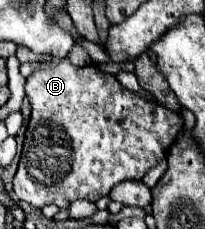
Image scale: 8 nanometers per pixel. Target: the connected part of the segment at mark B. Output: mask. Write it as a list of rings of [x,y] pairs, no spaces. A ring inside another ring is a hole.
[[[49,57],[49,61],[43,61],[41,63],[41,69],[33,71],[29,77],[27,77],[27,97],[29,97],[29,103],[31,103],[31,119],[29,119],[29,125],[27,125],[27,131],[25,131],[25,143],[23,143],[23,153],[21,153],[21,161],[19,161],[19,199],[21,201],[27,201],[31,203],[33,207],[45,207],[45,205],[57,205],[59,209],[69,209],[69,205],[77,199],[89,199],[89,201],[97,201],[105,195],[109,195],[109,191],[121,183],[121,181],[127,181],[127,179],[143,179],[143,175],[159,161],[167,155],[169,147],[173,145],[173,141],[177,139],[181,127],[183,127],[183,119],[179,113],[163,107],[163,105],[157,105],[157,103],[151,103],[151,101],[145,101],[143,97],[139,97],[137,93],[133,91],[127,91],[119,85],[119,81],[109,75],[109,73],[103,73],[99,71],[95,65],[87,65],[87,67],[75,67],[69,57],[65,59],[59,59],[57,65],[51,63],[53,57]]]

